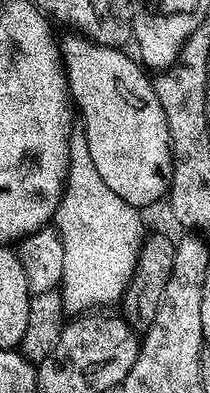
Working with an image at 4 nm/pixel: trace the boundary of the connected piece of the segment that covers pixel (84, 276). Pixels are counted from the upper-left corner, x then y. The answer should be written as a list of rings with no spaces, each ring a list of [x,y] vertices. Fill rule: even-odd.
[[[73,128],[68,178],[64,180],[64,193],[54,218],[64,248],[60,285],[69,314],[80,315],[97,307],[108,307],[111,301],[119,302],[123,298],[140,250],[140,217],[133,205],[118,199],[118,195],[106,187],[94,167],[94,159],[90,159],[83,128]]]

